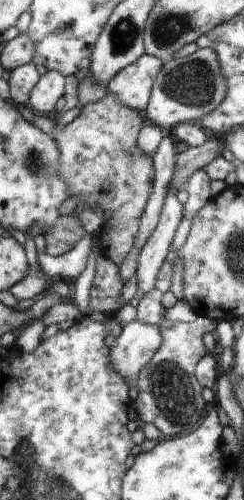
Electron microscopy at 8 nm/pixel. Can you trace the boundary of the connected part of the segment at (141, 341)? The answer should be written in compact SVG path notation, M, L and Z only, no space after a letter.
M133 320L127 326L123 327L122 333L116 337L114 344L109 348L110 366L125 380L129 387L138 389L138 377L140 369L145 367L146 363L155 355L155 352L161 347L162 335L156 323L153 325Z

